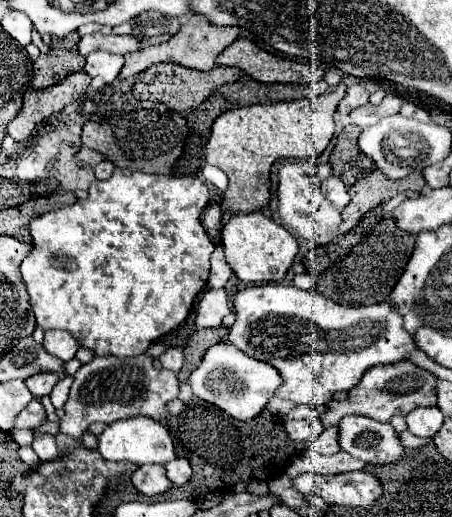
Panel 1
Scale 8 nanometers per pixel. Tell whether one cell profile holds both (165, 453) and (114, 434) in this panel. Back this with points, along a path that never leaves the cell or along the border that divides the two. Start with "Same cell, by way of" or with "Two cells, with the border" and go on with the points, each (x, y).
Same cell, by way of (140, 447)

